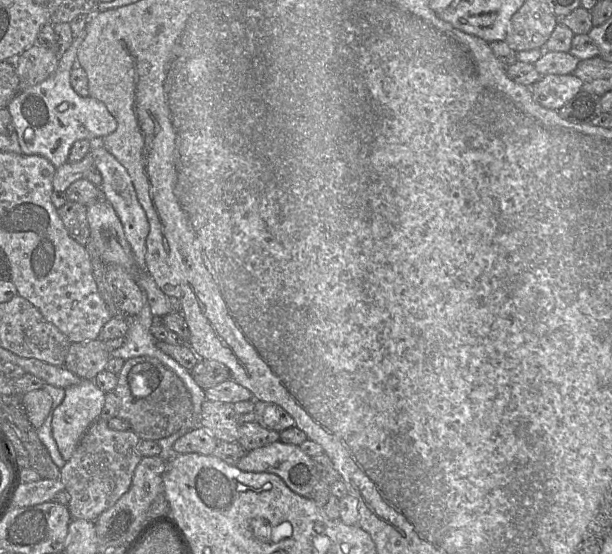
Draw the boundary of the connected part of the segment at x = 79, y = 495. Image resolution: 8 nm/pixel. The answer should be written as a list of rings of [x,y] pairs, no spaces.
[[[99,418],[87,429],[72,457],[60,469],[60,480],[70,495],[68,508],[71,520],[95,521],[102,512],[112,507],[129,490],[134,470],[142,459],[142,455],[138,451],[140,437],[132,430],[112,430],[108,427],[107,421]]]

